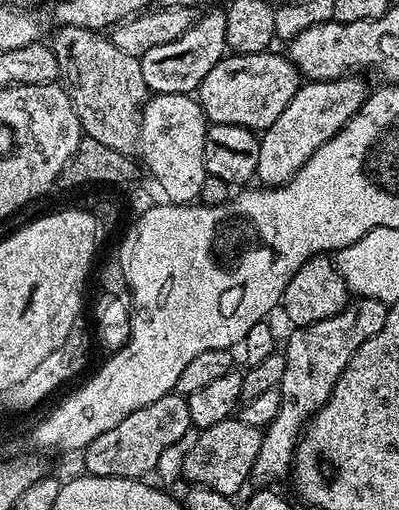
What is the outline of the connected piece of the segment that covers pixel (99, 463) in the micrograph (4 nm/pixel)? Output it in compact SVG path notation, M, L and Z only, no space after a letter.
M175 391L168 393L146 407L138 407L138 411L126 415L122 423L110 427L110 431L102 431L98 439L91 441L82 450L83 472L90 477L106 479L147 478L147 473L154 472L156 464L163 459L164 452L174 448L192 428L187 396Z

